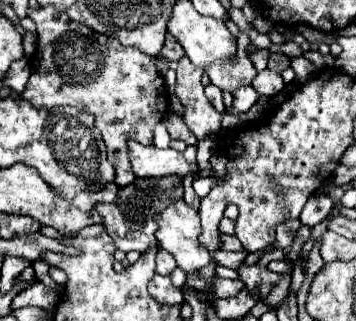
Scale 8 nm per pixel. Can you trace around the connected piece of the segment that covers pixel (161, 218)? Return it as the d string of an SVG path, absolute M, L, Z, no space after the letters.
M182 198L170 202L162 212L156 212L154 220L158 224L156 240L160 248L170 252L186 274L210 264L210 254L198 248L198 236L202 232L200 216Z

